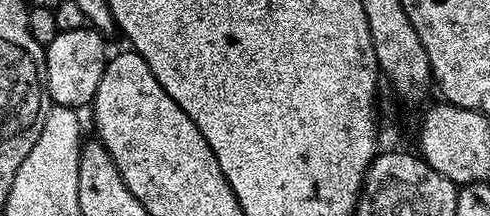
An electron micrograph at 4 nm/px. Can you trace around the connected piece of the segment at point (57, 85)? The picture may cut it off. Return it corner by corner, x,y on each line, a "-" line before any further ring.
83,27
74,31
64,31
52,39
52,43
45,45
46,51
46,90
51,102
55,105
63,105
77,111
89,106
96,95
96,87
100,87
100,79
106,70
108,52
106,53
107,38
102,37
95,29

